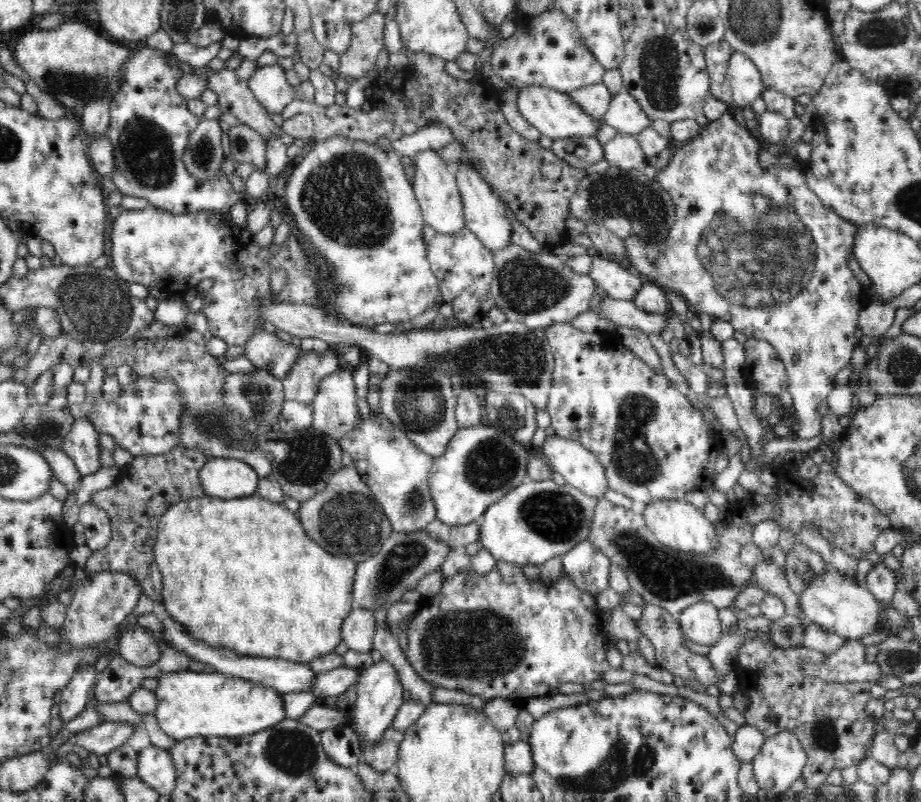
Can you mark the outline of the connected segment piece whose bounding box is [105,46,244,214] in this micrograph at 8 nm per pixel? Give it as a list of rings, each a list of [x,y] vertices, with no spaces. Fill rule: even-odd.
[[[143,46],[130,60],[125,62],[121,89],[112,96],[110,125],[105,132],[105,136],[112,143],[115,154],[115,171],[112,182],[123,196],[146,198],[152,207],[170,214],[196,211],[229,213],[230,208],[244,197],[241,193],[234,191],[226,173],[220,171],[215,177],[200,181],[198,177],[188,172],[182,161],[182,154],[188,146],[188,136],[196,130],[202,120],[188,111],[187,98],[176,91],[176,82],[182,78],[182,75],[182,69],[178,69],[178,65],[172,63],[164,52],[146,46]]]

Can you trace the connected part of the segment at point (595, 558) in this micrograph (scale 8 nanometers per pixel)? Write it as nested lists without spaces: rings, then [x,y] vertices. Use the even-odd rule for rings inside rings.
[[[590,540],[576,544],[560,557],[565,576],[580,591],[596,598],[609,587],[611,560]]]

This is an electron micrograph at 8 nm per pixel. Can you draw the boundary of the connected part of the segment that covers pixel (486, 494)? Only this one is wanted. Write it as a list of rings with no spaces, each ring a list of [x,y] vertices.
[[[490,424],[459,426],[442,456],[436,457],[429,472],[429,492],[436,505],[436,517],[444,524],[466,525],[478,521],[489,506],[501,500],[527,477],[530,454]]]

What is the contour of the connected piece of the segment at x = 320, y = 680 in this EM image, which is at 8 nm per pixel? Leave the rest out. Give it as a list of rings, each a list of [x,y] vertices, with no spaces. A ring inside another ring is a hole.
[[[344,665],[316,674],[316,682],[312,684],[312,690],[317,697],[325,699],[327,696],[342,696],[350,690],[350,686],[357,684],[360,680],[361,670]]]

